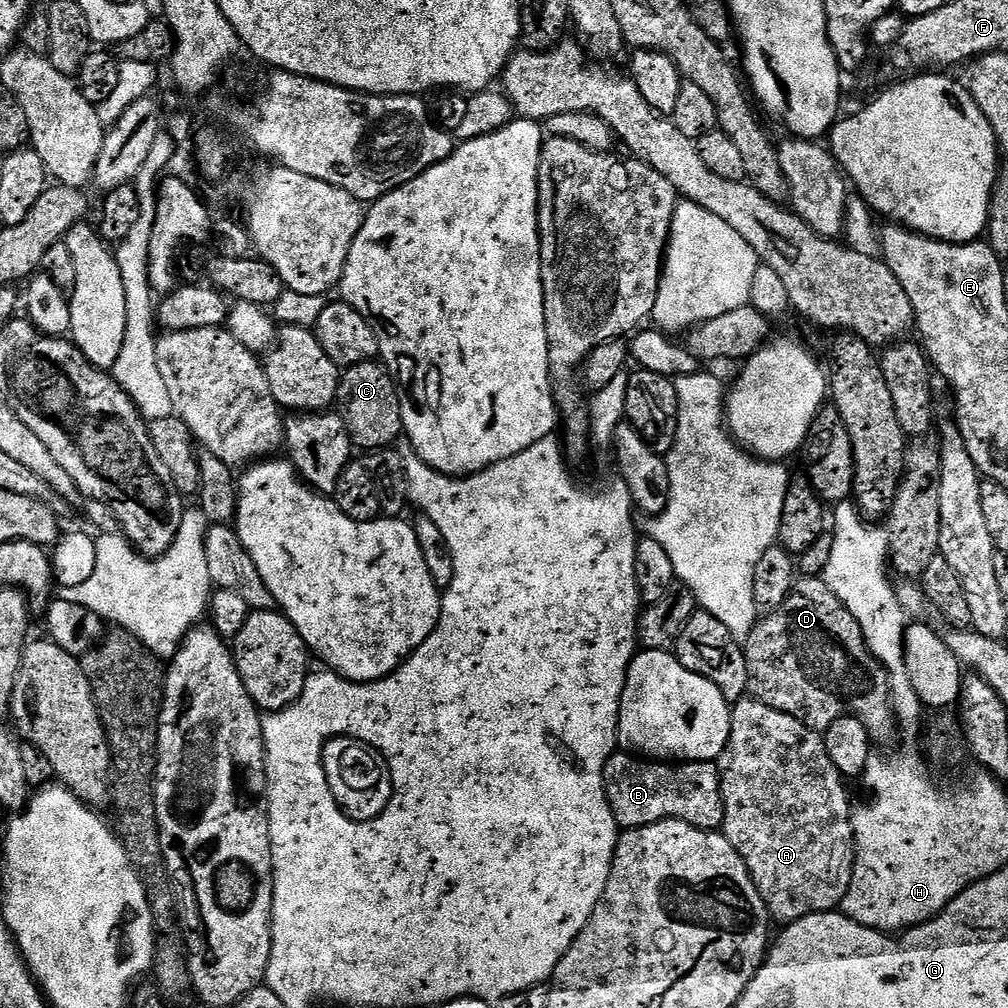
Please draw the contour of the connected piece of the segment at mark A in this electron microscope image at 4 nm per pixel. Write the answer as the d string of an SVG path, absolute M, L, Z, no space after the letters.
M755 698L740 700L731 705L731 710L730 738L718 761L720 789L724 799L724 823L722 825L724 837L728 839L730 846L734 846L734 850L742 858L745 867L748 868L750 878L758 890L762 902L768 908L769 917L775 923L777 920L780 926L787 926L810 914L837 911L843 905L844 895L852 881L852 871L856 861L856 837L852 834L853 809L848 808L848 792L844 789L846 780L830 760L824 745L823 735L817 729L807 728L802 722L798 722L798 718L794 718L790 714L782 714L782 710L774 710Z

